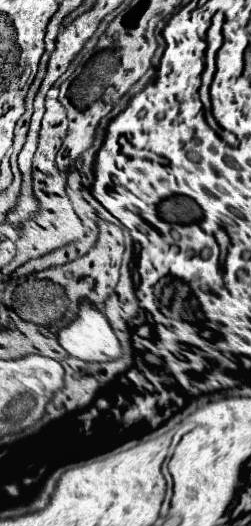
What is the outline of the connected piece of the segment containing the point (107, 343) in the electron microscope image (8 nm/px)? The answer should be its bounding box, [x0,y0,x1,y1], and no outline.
[58,300,122,362]

